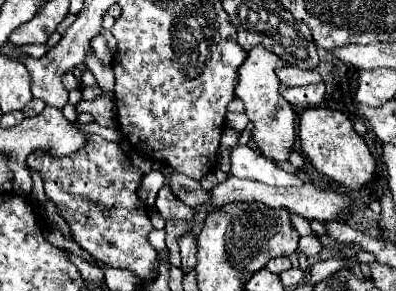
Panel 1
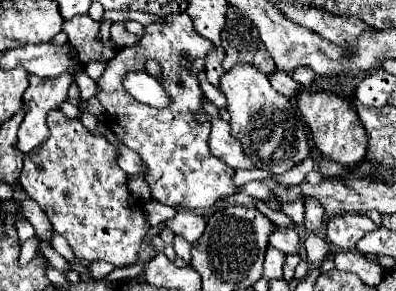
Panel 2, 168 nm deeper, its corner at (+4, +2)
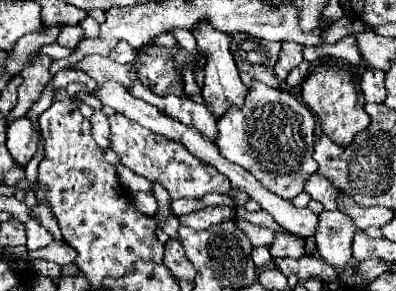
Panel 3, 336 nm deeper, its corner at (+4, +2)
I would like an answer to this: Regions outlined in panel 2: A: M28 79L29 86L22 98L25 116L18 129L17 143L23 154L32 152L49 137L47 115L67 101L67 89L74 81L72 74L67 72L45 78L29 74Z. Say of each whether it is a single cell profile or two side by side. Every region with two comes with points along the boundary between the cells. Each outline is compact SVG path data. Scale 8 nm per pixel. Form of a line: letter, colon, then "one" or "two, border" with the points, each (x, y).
A: one

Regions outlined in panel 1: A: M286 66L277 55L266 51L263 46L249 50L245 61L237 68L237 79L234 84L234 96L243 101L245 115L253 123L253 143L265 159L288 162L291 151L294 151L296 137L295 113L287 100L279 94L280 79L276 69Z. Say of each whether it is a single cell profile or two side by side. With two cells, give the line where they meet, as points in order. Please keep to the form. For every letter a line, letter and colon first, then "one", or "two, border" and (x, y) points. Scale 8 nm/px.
A: one

